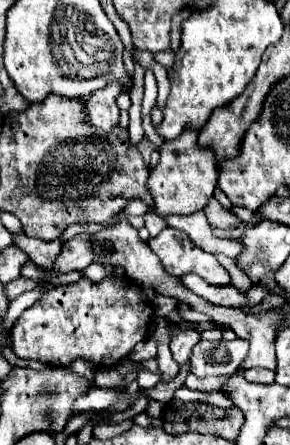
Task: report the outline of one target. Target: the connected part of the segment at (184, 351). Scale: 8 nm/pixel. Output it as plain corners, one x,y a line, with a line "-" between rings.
170,322
170,330
172,330
172,342
170,342
170,352
174,356
174,360
184,366
190,356
192,356
192,346
196,346
196,342
200,342
200,332
196,330
178,330
176,324

